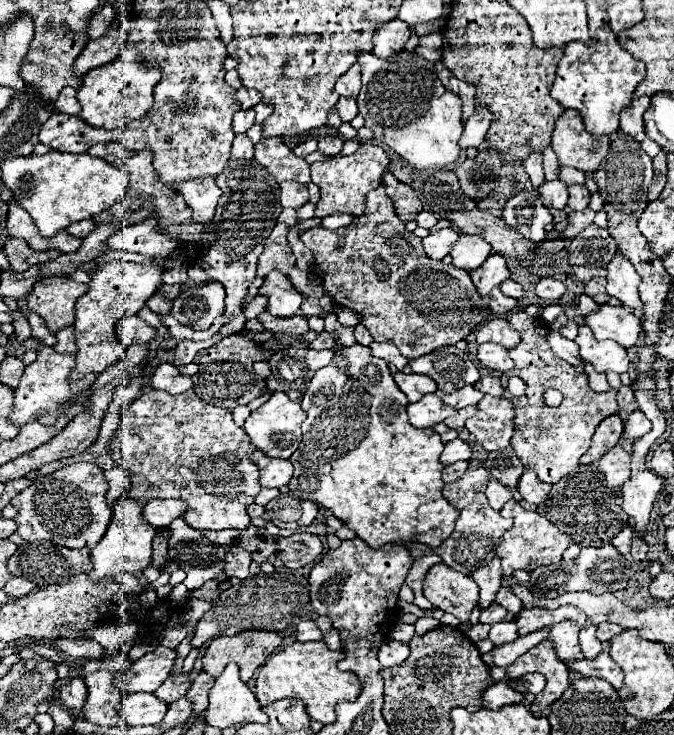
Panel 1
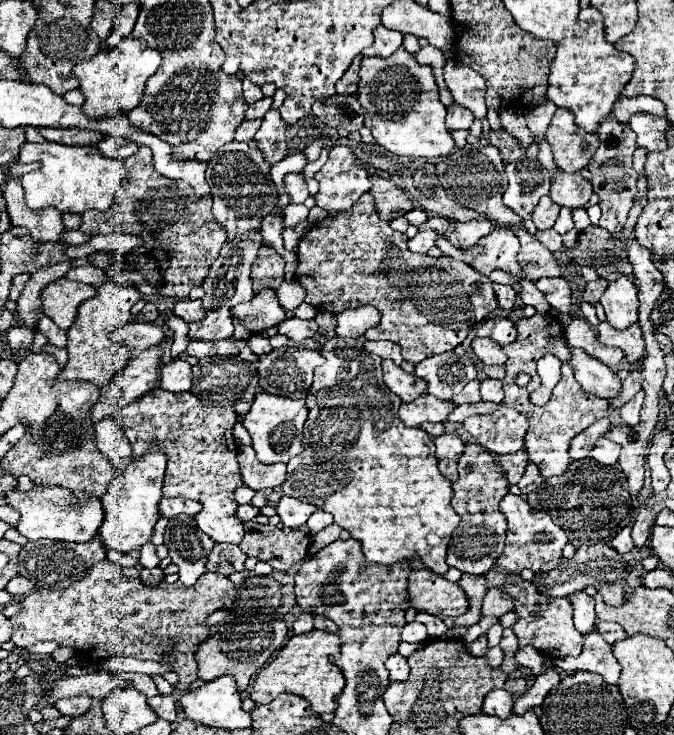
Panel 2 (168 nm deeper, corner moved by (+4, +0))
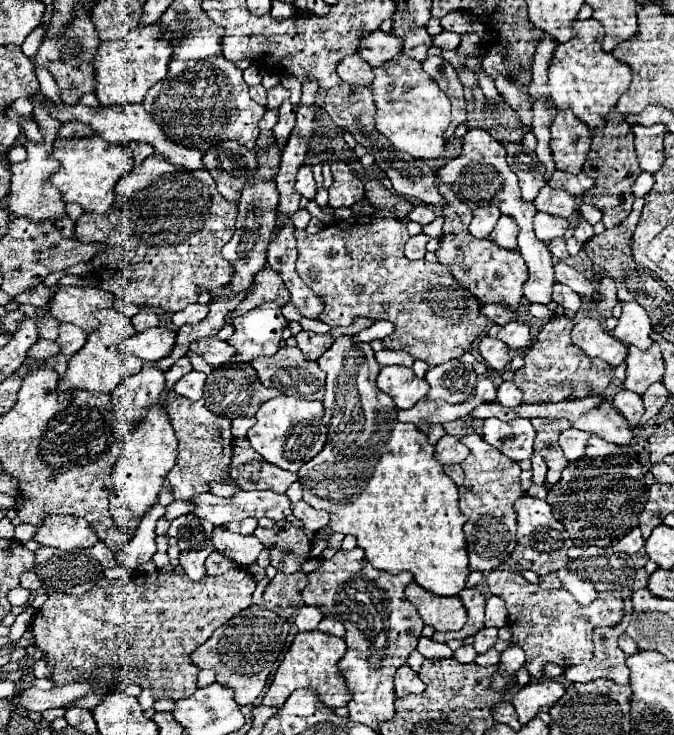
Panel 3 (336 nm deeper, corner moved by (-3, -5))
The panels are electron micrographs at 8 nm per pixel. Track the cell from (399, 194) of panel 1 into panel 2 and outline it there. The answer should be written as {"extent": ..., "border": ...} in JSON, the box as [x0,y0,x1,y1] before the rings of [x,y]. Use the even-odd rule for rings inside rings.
{"extent":[371,176,413,222],"border":[[[371,176],[371,196],[375,198],[375,206],[377,206],[377,212],[383,220],[391,222],[399,216],[405,216],[411,208],[413,208],[413,202],[409,200],[409,196],[397,188],[393,182],[389,182],[387,178],[381,178],[381,176]]]}

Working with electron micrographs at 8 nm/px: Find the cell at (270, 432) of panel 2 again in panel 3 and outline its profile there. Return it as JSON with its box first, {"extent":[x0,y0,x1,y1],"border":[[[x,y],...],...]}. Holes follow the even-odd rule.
{"extent":[248,397,326,473],"border":[[[274,397],[256,413],[256,425],[248,431],[250,445],[272,465],[298,473],[298,469],[314,459],[326,443],[326,425],[322,423],[322,401],[306,401],[300,397]]]}

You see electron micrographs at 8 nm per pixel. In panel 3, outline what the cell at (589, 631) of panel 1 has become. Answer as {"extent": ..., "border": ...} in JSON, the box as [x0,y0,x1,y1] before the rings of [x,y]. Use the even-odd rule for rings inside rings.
{"extent":[556,567,598,605],"border":[[[564,567],[564,569],[558,569],[556,571],[556,575],[558,575],[558,579],[562,581],[562,587],[564,589],[568,589],[574,597],[576,597],[576,601],[580,603],[580,605],[590,605],[596,597],[598,597],[598,593],[596,593],[596,589],[594,589],[594,585],[590,585],[586,579],[582,579],[582,577],[578,577],[574,571],[570,571],[568,567]]]}

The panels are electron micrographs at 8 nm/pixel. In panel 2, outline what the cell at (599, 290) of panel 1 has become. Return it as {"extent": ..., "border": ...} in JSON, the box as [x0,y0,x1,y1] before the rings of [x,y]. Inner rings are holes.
{"extent":[583,278,607,304],"border":[[[603,278],[595,280],[595,282],[589,282],[583,290],[583,300],[589,302],[589,304],[597,304],[599,302],[599,296],[603,294],[603,290],[607,288],[607,282]]]}

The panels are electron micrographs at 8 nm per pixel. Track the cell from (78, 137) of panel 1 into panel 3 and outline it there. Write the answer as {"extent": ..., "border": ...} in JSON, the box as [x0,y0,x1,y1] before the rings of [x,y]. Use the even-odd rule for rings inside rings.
{"extent":[58,123,94,139],"border":[[[64,123],[60,127],[58,137],[62,137],[62,139],[66,139],[66,137],[90,137],[92,133],[94,133],[92,127],[86,127],[84,123]]]}

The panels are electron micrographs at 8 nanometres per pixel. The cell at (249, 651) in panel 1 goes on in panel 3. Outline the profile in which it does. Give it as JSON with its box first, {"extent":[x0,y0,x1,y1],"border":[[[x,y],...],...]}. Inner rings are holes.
{"extent":[190,609,290,705],"border":[[[244,609],[234,619],[218,627],[214,635],[190,655],[190,661],[200,669],[212,669],[216,673],[216,683],[232,689],[238,705],[250,705],[266,687],[270,669],[286,647],[288,631],[290,625],[274,611]]]}

